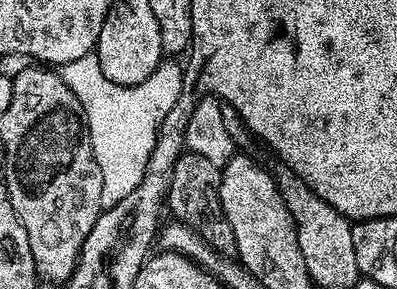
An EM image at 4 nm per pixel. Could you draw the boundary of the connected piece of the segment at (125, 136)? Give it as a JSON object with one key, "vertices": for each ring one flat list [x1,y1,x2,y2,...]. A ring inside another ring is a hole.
{"vertices":[[95,52,59,66,60,77,79,99,84,109,84,120,88,122,92,157,102,175,101,210,114,207,141,183,154,149,159,124,182,91,184,69,181,62,179,65,176,61,179,60,161,60,160,66,137,85,119,85,106,79]]}

